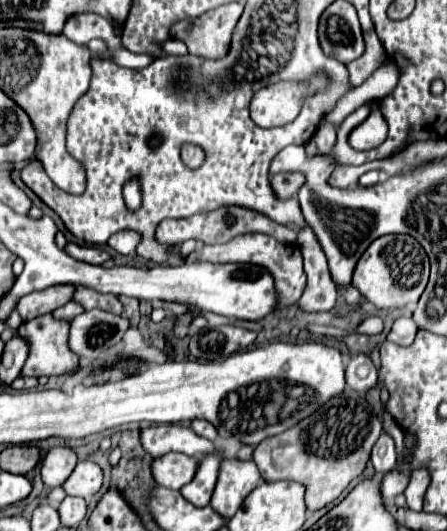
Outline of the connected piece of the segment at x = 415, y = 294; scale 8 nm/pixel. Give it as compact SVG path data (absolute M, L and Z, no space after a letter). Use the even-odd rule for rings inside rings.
M388 234L378 240L374 240L366 252L360 256L354 276L352 276L352 286L360 290L360 294L374 304L376 308L388 310L388 308L402 308L410 300L418 300L426 288L428 282L428 256L424 248L408 234Z

